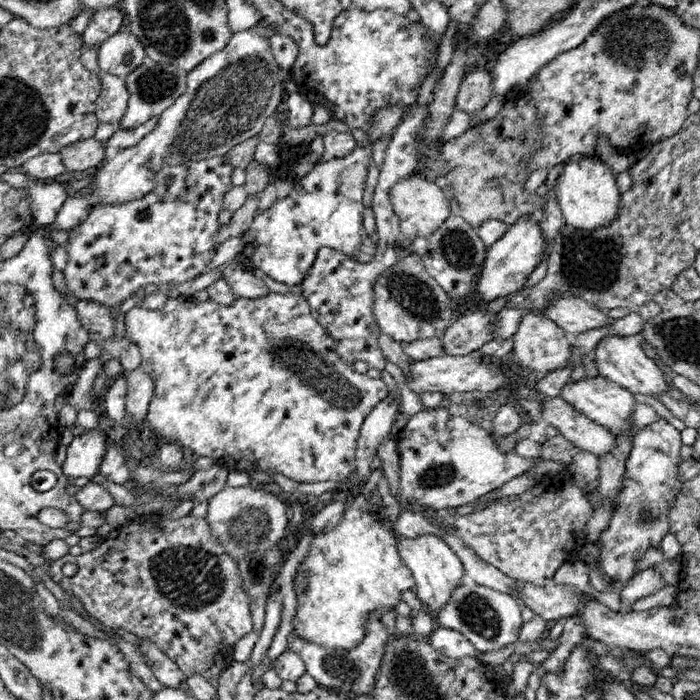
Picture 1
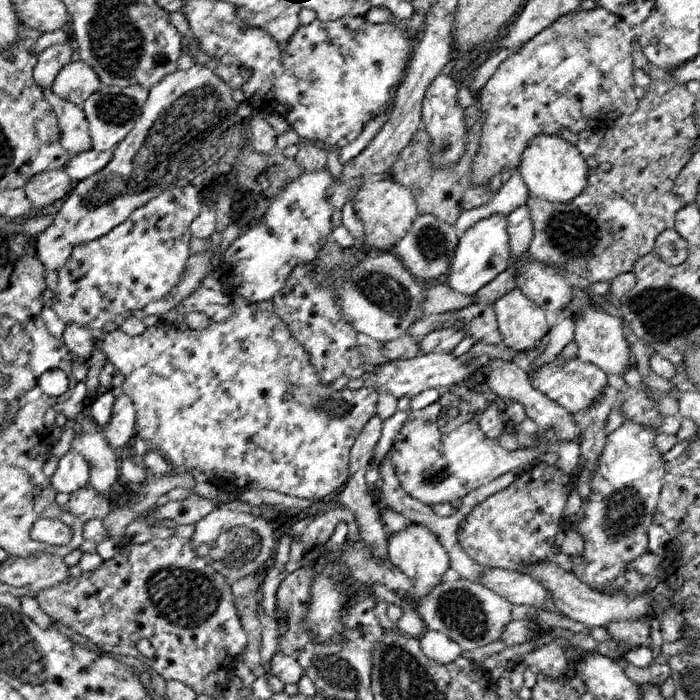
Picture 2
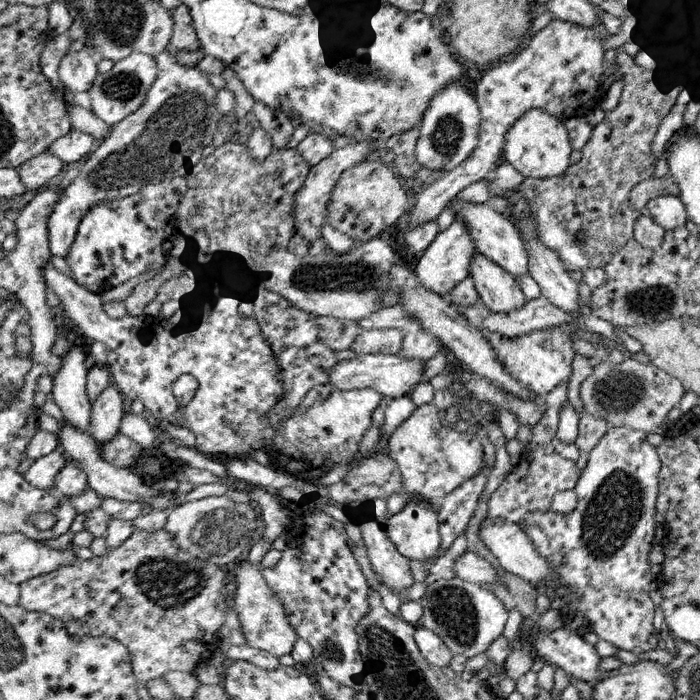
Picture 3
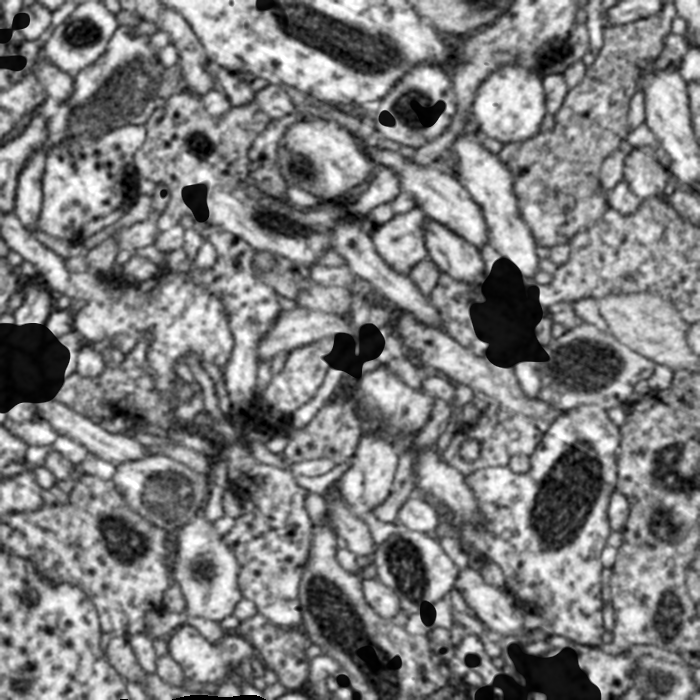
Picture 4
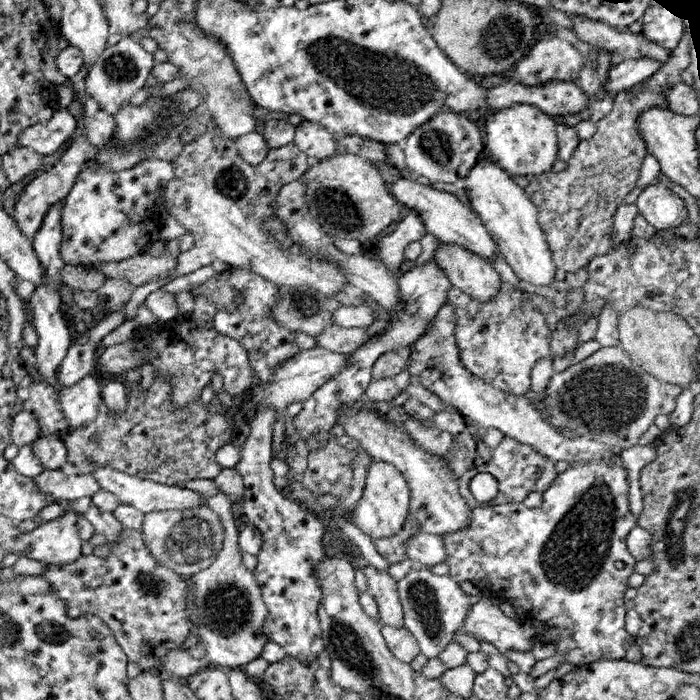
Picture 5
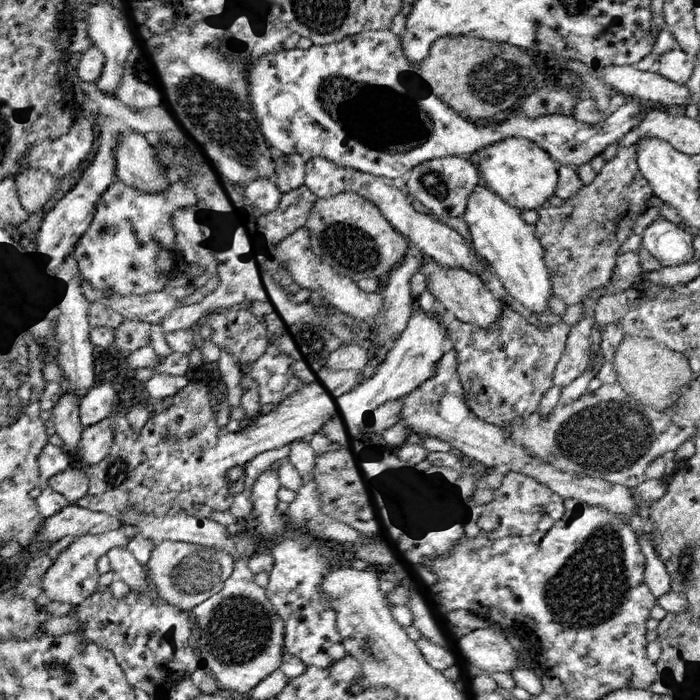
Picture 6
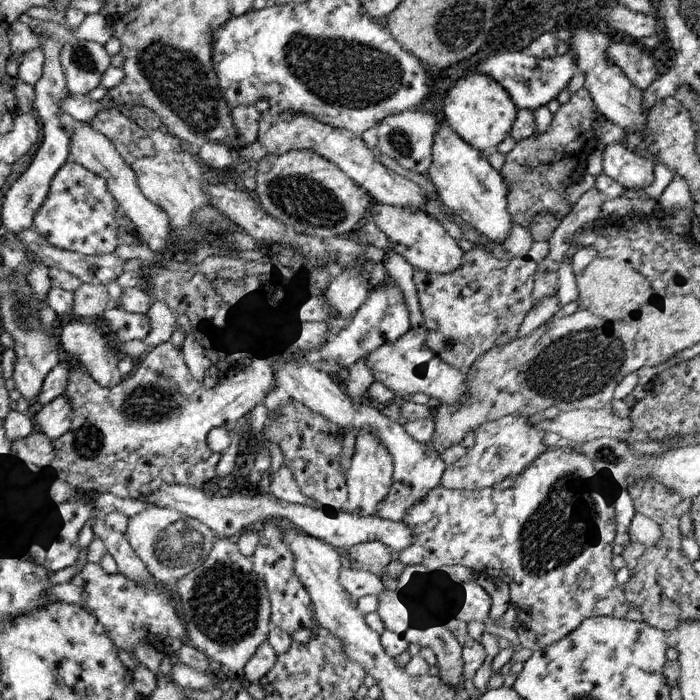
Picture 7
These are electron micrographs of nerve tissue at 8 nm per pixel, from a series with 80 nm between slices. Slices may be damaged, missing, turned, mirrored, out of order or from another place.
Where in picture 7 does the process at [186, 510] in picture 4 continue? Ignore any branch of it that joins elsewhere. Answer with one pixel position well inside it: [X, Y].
[171, 545]

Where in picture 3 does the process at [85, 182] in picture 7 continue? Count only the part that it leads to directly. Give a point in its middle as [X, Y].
[117, 240]

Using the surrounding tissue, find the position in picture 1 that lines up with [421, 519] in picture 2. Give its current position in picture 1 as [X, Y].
[428, 520]

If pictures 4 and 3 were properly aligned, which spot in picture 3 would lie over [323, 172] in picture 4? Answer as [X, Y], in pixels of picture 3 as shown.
[363, 214]

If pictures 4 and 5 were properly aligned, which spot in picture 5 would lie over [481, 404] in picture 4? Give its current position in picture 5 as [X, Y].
[497, 439]

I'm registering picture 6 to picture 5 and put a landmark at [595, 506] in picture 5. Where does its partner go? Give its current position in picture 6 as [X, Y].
[604, 541]

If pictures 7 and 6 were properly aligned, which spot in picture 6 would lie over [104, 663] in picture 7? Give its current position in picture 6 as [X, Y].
[115, 695]

